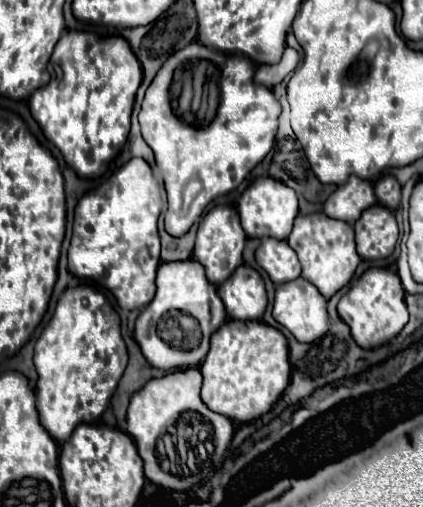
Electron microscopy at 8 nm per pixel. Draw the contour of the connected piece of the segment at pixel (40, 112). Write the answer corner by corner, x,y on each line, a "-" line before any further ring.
64,31
54,47
52,59
52,79
46,87
36,89
30,97
30,113
42,127
46,139
50,139
66,159
66,163
80,177
102,175
104,167
120,153
130,131
130,115
136,99
136,91
142,81
142,71
138,59
132,55
128,41
122,37
98,39
84,31

